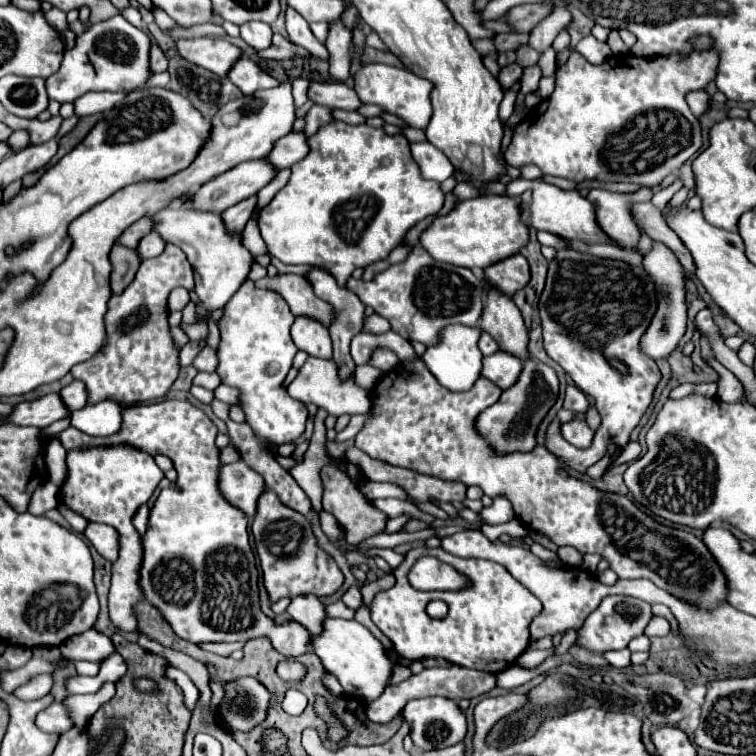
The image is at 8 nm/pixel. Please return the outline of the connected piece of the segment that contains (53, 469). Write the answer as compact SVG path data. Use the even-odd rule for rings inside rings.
M54 438L46 444L46 470L48 470L50 482L54 482L56 486L60 486L60 482L64 482L66 450Z

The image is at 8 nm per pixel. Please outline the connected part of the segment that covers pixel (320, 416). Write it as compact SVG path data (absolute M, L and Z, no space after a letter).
M318 408L316 420L314 420L314 442L310 442L302 462L290 470L292 478L298 482L298 486L308 494L312 500L312 506L316 512L322 512L322 482L320 482L320 470L328 464L336 464L334 458L330 458L326 450L326 428L324 428L324 418L328 412Z

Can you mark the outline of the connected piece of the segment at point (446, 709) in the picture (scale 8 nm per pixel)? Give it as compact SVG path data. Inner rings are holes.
M442 696L414 698L406 704L404 714L406 714L406 720L410 724L412 742L422 750L436 750L436 748L448 748L452 744L458 744L464 740L466 730L468 730L464 712L450 698L442 698ZM430 726L432 726L432 742L430 742Z

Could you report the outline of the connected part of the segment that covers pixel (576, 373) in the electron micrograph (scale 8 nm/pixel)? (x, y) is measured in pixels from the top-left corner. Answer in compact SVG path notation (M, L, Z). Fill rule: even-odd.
M572 248L558 250L550 262L546 286L540 296L544 348L572 376L576 386L594 400L602 418L594 432L594 444L584 450L564 440L557 418L550 423L545 446L566 466L586 472L588 466L604 458L608 444L616 444L622 450L628 444L630 432L650 406L660 372L656 362L642 352L640 338L650 326L656 308L654 280L642 266L598 258Z

